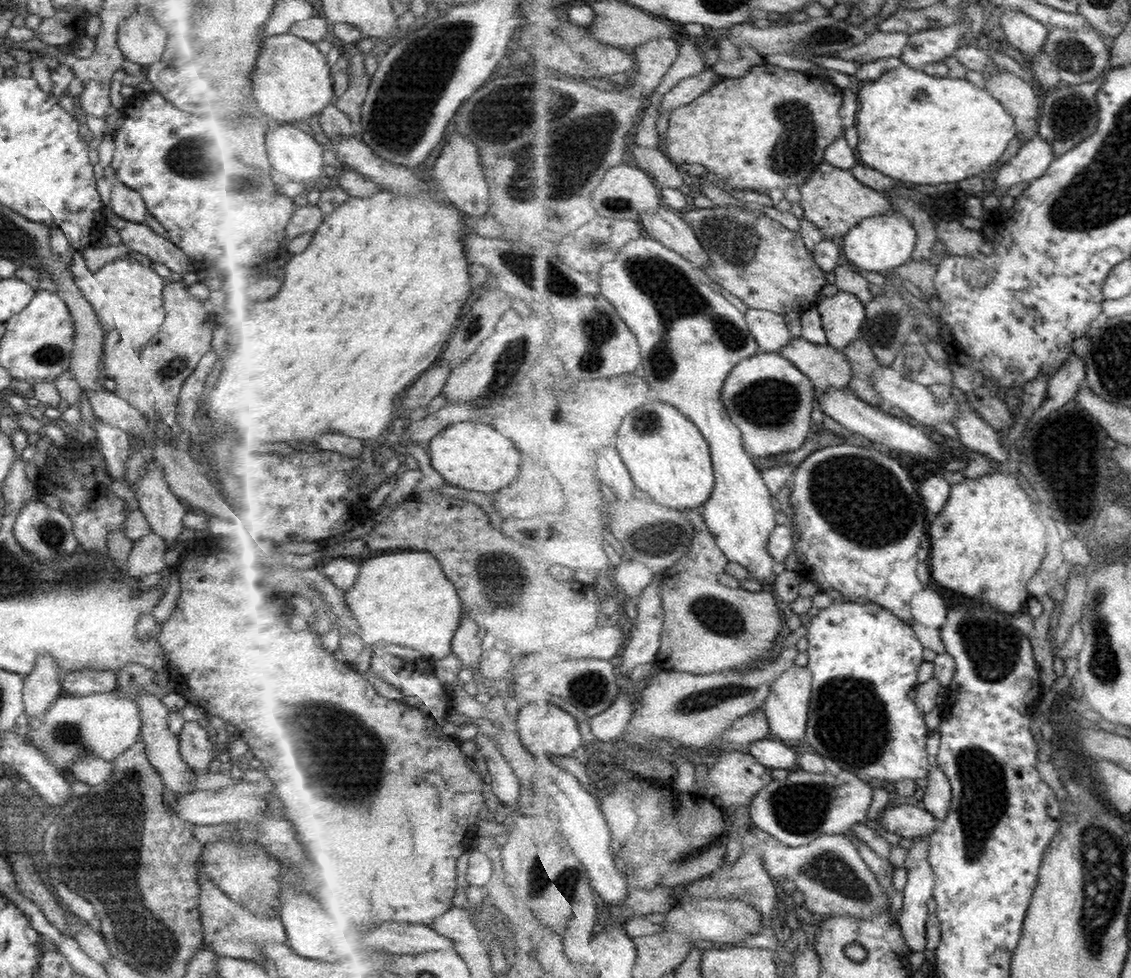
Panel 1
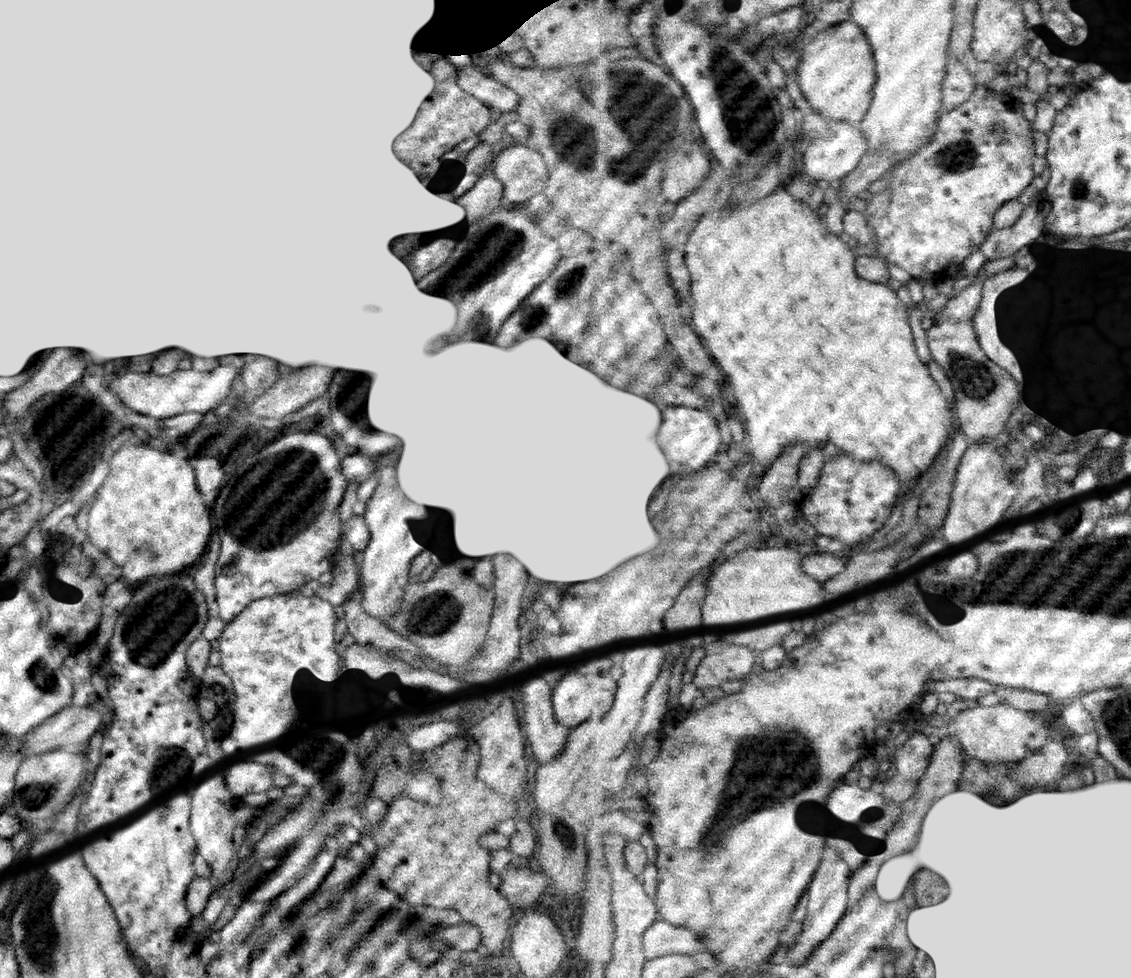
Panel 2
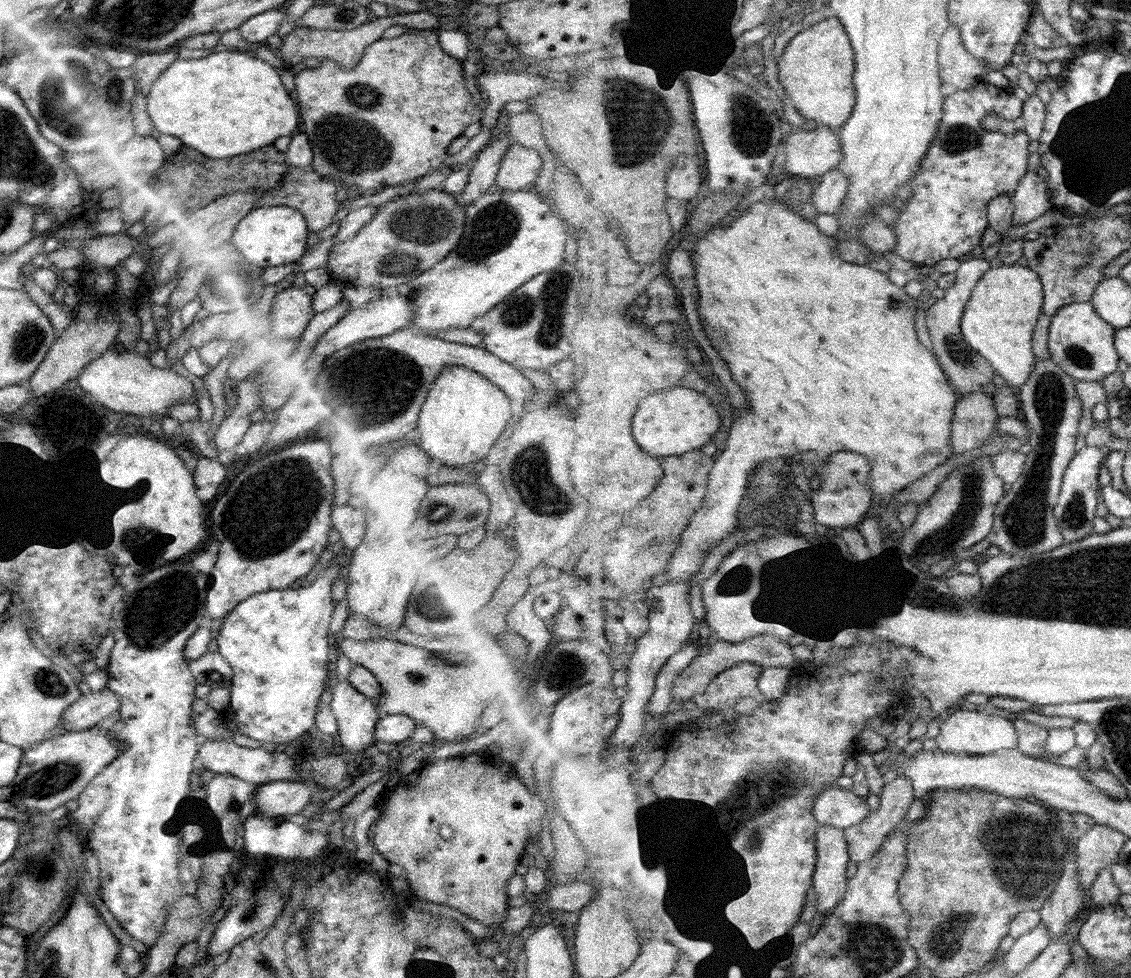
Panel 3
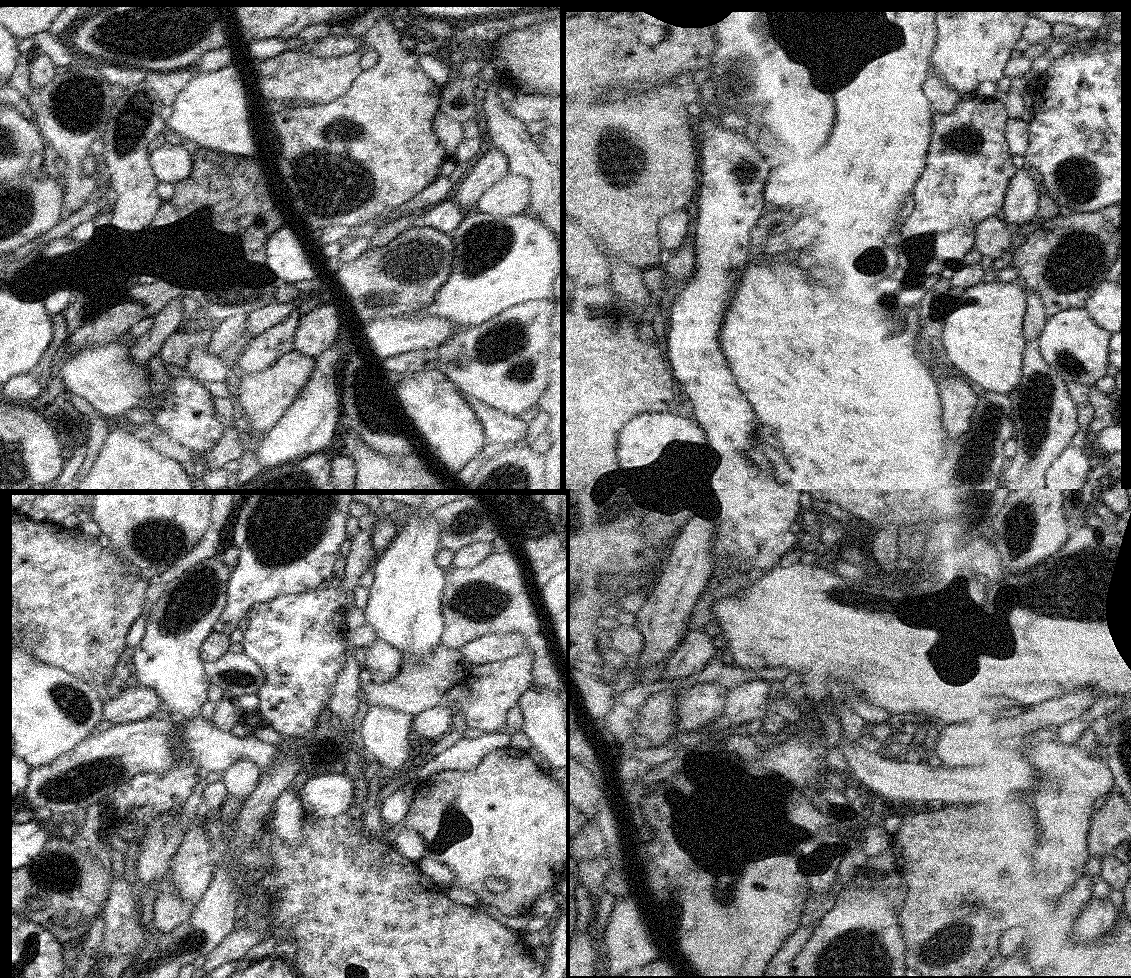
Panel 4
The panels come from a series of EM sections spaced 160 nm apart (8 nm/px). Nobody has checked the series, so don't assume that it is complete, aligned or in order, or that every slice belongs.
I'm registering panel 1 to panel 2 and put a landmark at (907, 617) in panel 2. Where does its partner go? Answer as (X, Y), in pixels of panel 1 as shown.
(207, 613)

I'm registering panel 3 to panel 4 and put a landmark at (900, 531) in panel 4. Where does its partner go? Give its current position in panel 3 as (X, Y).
(896, 517)

